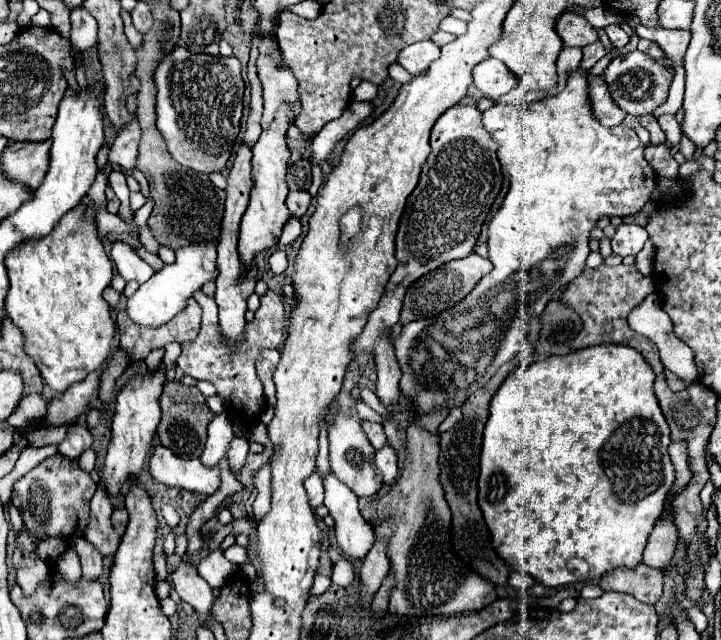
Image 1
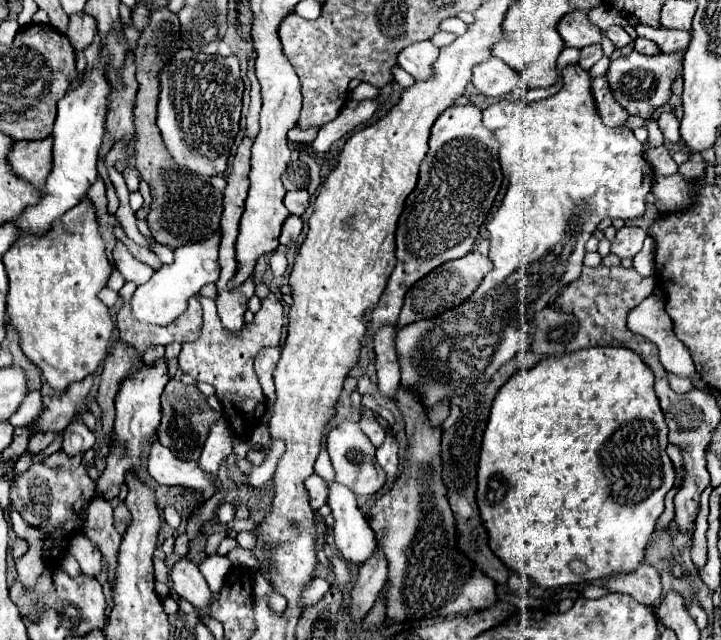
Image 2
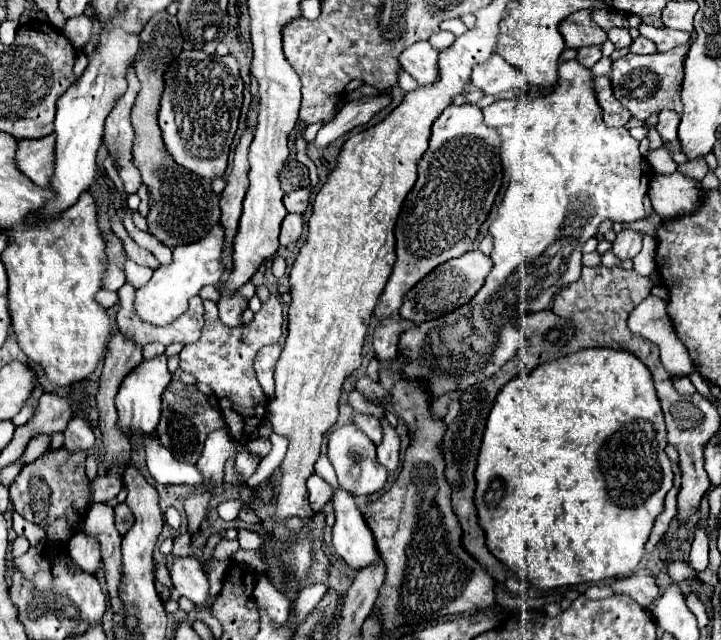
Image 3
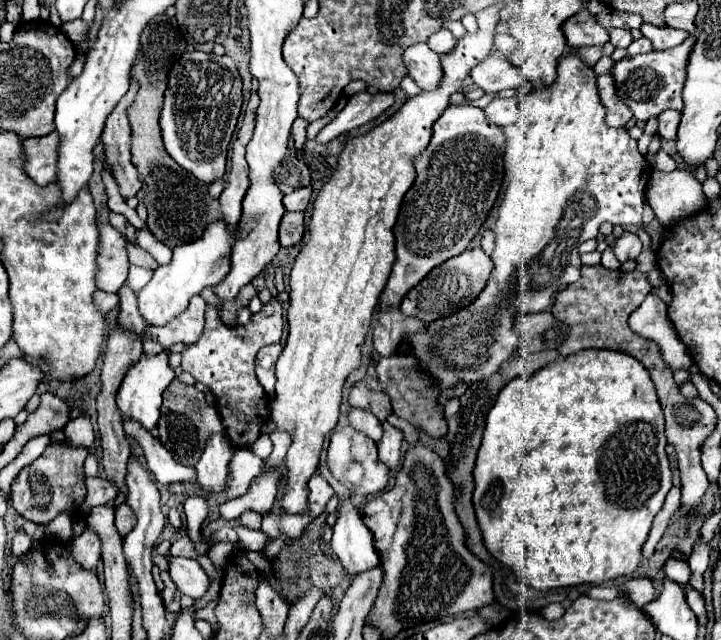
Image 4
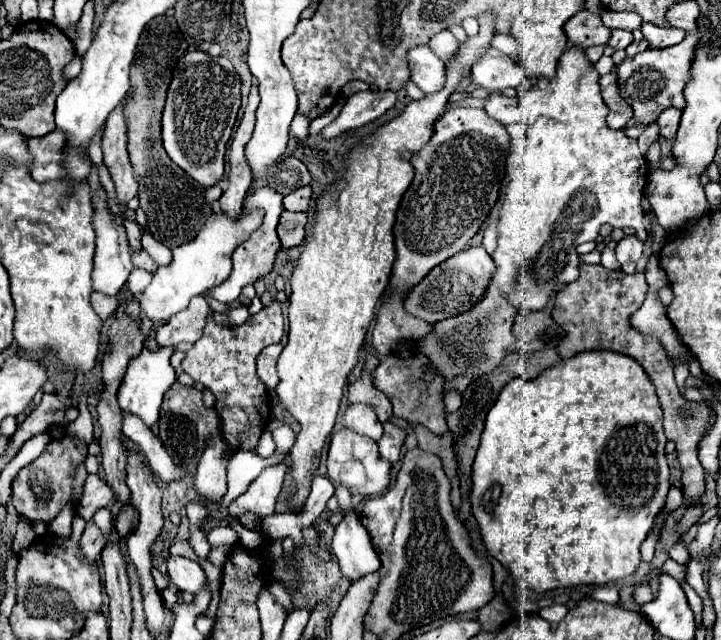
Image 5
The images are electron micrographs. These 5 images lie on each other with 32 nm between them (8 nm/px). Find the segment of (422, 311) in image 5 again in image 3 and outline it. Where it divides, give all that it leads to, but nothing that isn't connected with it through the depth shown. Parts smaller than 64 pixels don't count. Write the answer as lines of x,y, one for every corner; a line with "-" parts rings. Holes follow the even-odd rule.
470,250
460,258
440,264
404,296
404,304
400,308
400,318
410,320
410,322
432,320
432,318
440,318
446,312
452,312
454,308
460,308
462,304
468,304
472,300
472,296
484,284
484,278
488,276
490,270
492,270
492,260
478,250

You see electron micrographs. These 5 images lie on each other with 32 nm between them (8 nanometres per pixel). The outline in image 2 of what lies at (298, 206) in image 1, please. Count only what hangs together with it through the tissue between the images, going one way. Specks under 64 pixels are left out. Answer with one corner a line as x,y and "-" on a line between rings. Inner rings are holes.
294,190
294,192
288,192
286,198
284,198
284,204
286,208
290,210
290,214
296,214
296,216
302,216
310,204
310,194
306,190

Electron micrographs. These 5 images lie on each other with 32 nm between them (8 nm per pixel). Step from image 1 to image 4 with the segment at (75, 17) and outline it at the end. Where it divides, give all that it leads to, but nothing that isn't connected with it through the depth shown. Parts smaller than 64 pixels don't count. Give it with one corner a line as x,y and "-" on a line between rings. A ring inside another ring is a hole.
78,18
78,20
72,20
72,22
66,22
62,28
60,28
76,46
80,44
80,42
84,42
86,38
88,38
88,32
90,32
90,24
88,22
84,22
82,18

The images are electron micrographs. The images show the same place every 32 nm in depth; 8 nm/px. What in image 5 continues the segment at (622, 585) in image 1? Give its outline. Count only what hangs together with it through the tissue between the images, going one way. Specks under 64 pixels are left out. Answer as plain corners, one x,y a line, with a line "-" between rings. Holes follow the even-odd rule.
642,582
634,584
634,602
638,606
642,606
646,602
652,602
652,600
654,600
654,594
652,594
652,588
648,584
642,584

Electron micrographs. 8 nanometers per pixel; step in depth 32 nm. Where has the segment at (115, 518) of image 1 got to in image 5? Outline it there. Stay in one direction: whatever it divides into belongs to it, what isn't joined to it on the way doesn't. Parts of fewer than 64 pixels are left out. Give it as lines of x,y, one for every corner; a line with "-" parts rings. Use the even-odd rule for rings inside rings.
130,504
122,506
120,512
118,512
118,518
116,518
116,530
118,530
118,534
124,538
130,532
130,526
136,524
136,520
138,520
136,510

